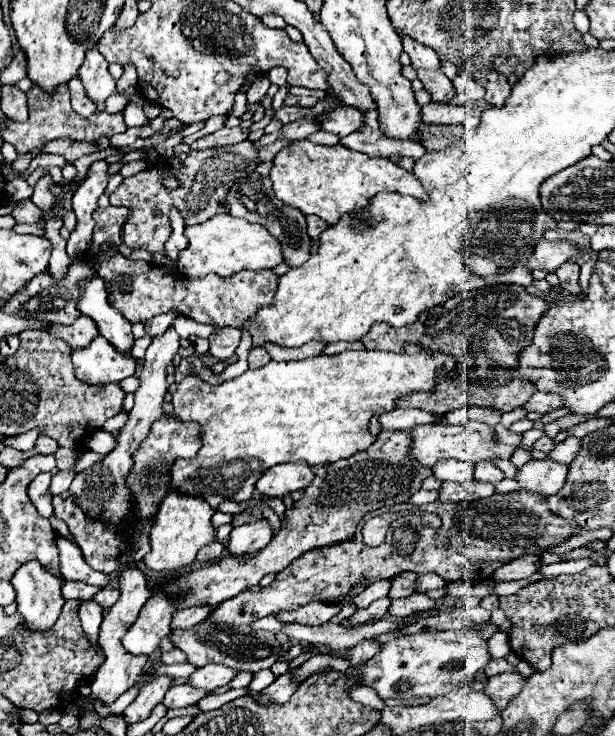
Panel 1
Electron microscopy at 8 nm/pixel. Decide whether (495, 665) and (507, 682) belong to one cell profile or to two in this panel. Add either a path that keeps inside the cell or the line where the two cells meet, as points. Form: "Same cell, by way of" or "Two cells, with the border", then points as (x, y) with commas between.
Two cells, with the border (484, 679), (496, 675), (501, 675), (505, 672), (517, 672)

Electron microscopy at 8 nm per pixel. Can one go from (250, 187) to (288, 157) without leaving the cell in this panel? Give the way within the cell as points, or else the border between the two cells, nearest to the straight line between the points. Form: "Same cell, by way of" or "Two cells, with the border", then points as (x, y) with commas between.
Two cells, with the border (269, 176), (272, 180), (276, 197), (290, 205), (290, 207), (295, 207), (297, 210), (302, 211), (305, 216)

